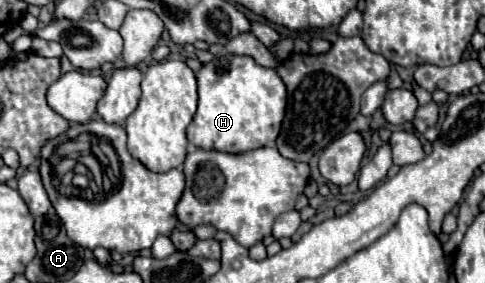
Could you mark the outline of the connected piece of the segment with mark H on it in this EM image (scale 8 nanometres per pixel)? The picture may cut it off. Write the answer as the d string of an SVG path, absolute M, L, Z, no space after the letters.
M227 53L203 63L197 75L199 105L187 127L187 139L201 149L245 153L271 145L279 131L287 105L287 89L275 69L261 67L253 57Z

